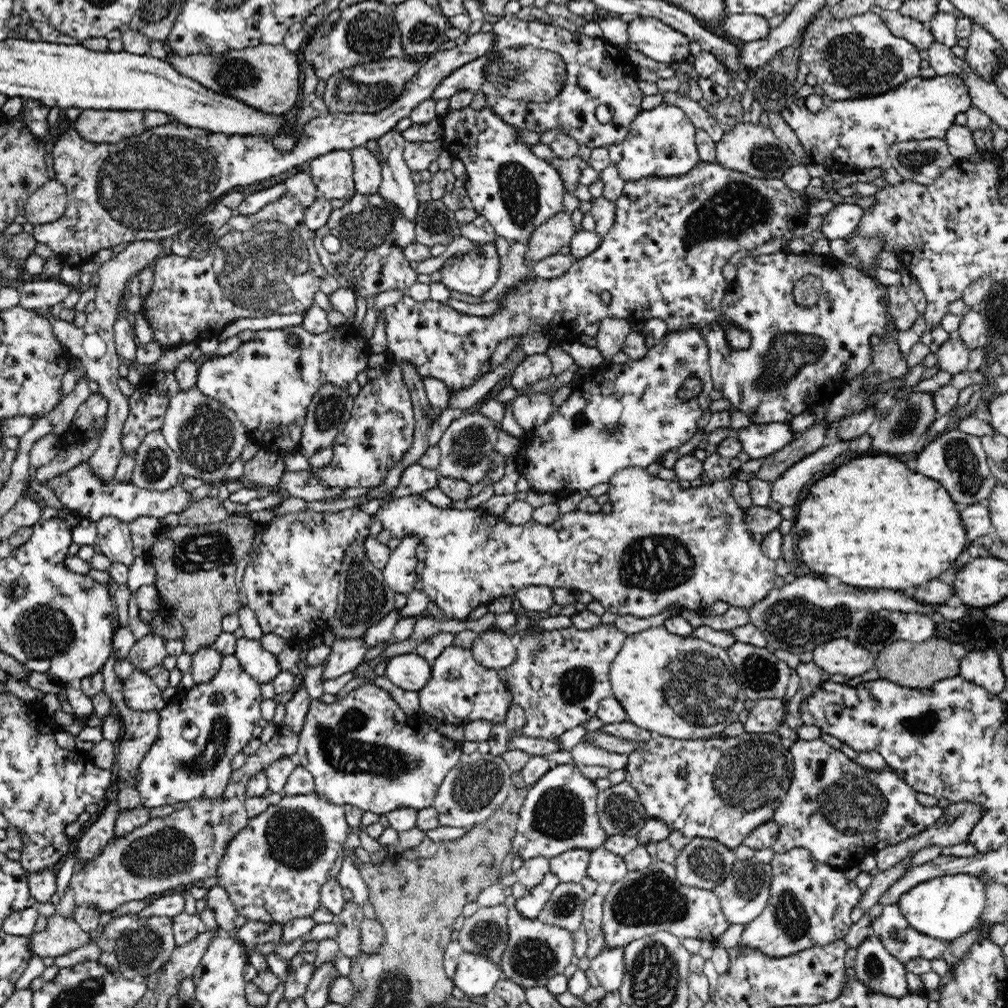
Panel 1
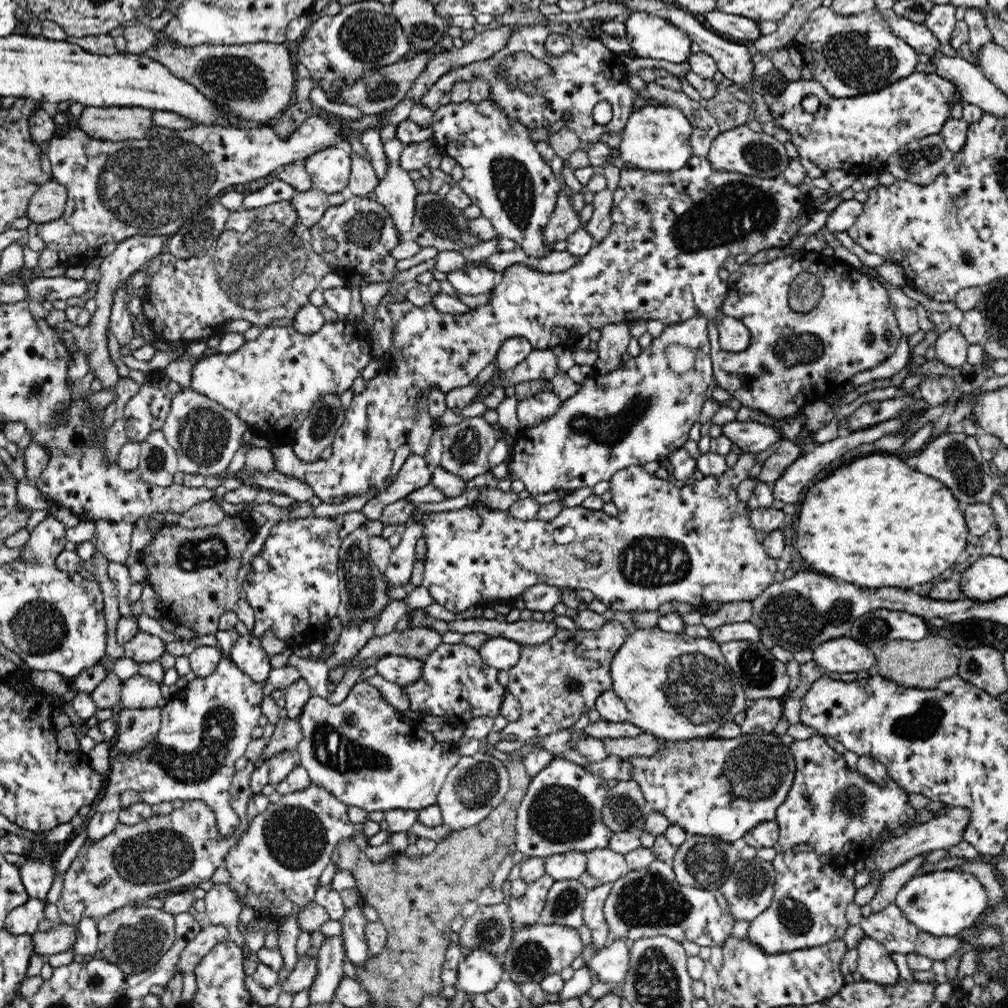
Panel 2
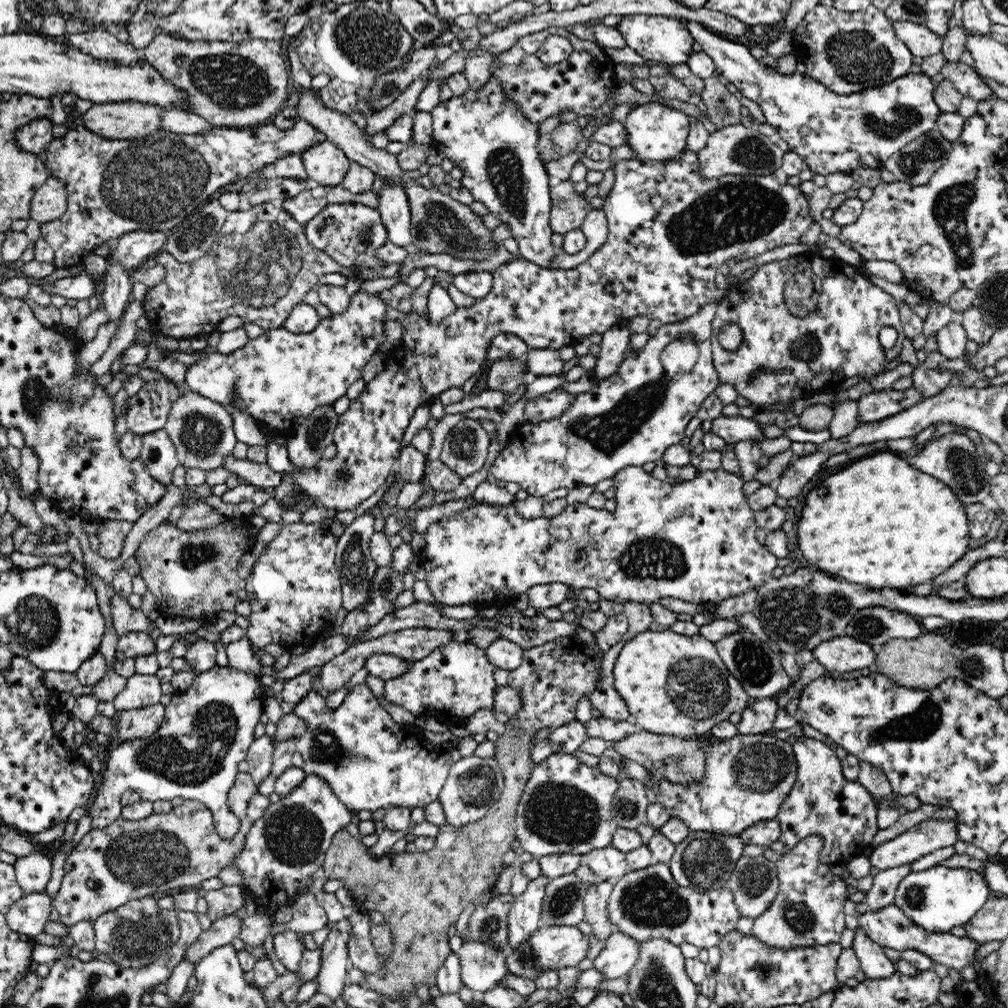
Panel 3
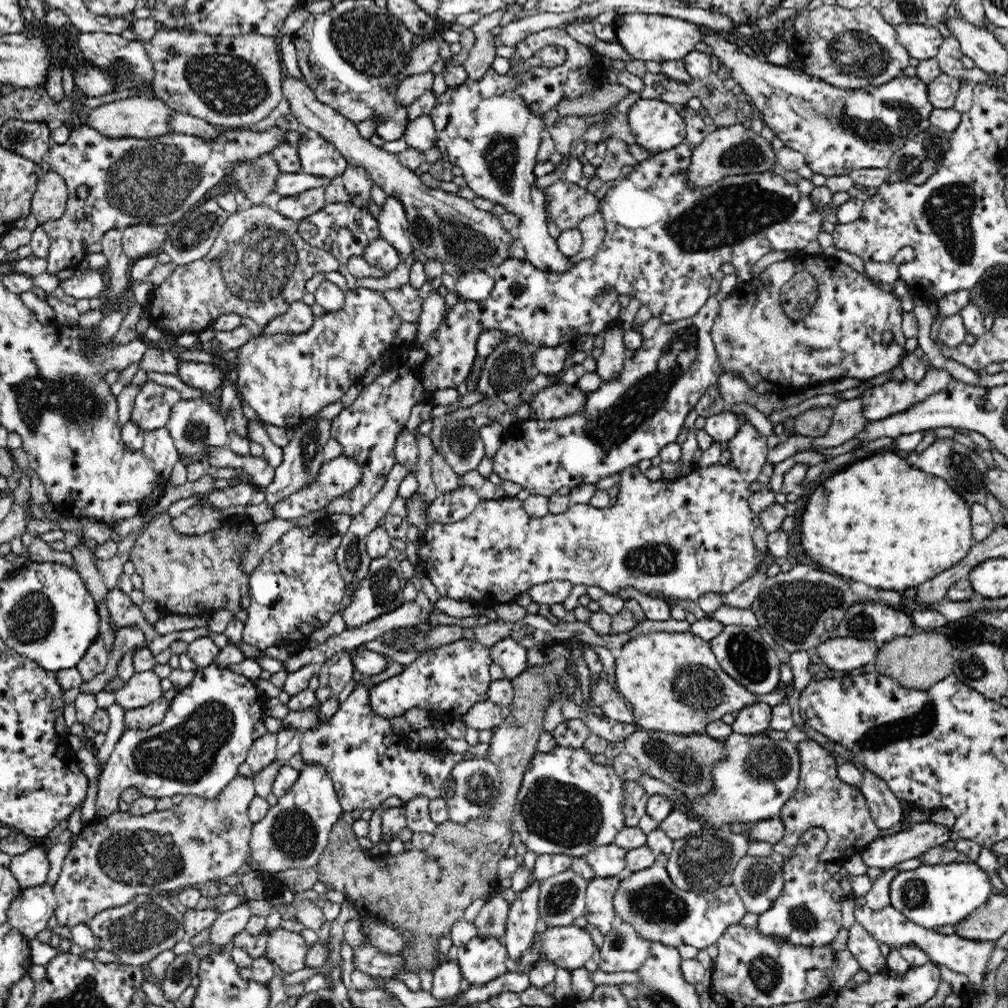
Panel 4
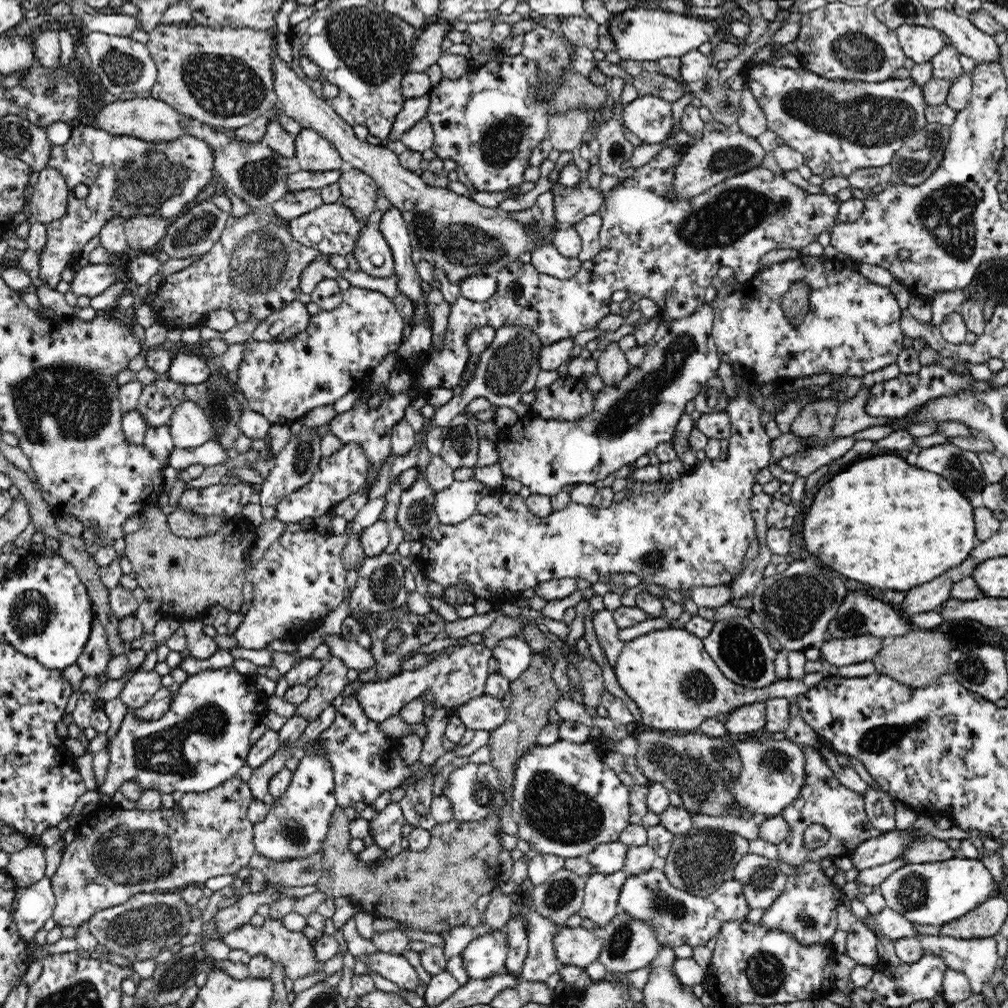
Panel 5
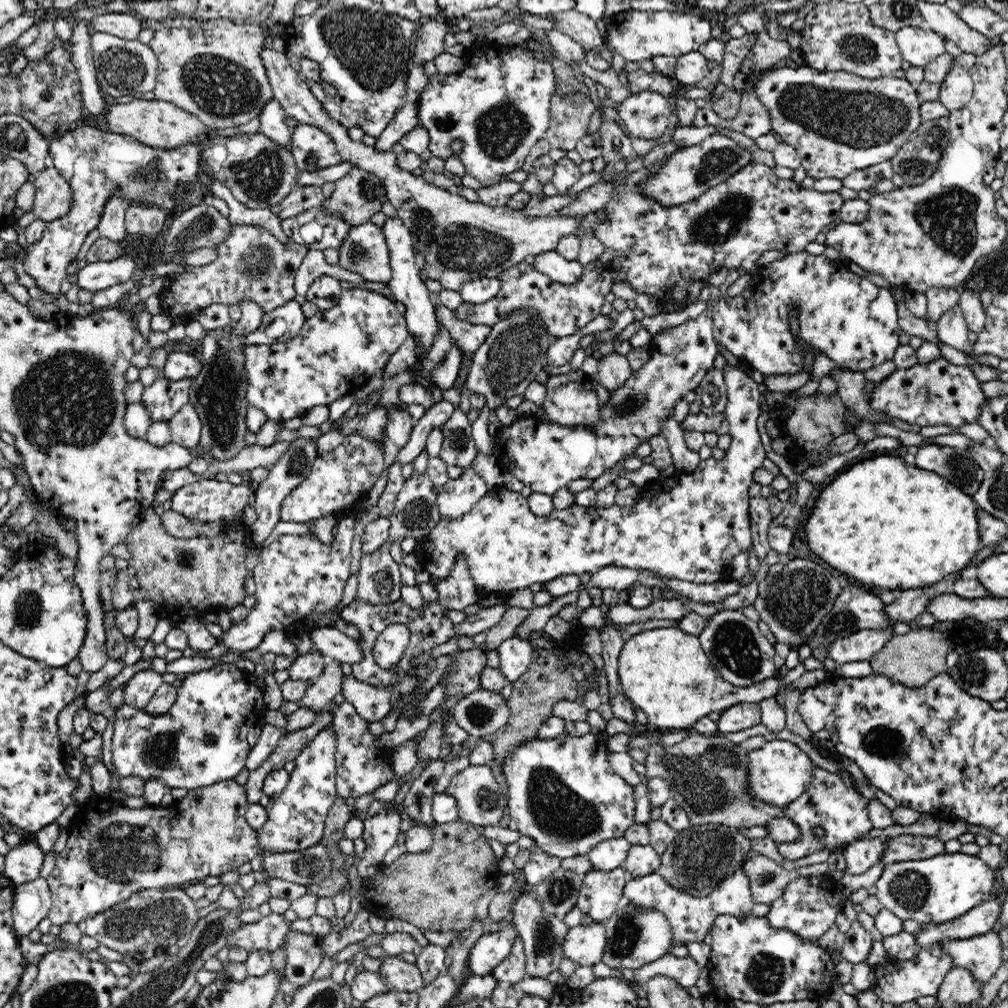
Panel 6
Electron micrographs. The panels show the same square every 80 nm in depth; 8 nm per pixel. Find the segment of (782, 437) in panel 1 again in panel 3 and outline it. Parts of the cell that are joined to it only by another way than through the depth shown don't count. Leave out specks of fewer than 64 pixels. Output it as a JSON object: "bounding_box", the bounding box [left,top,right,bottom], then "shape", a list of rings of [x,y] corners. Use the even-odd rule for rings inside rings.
{"bounding_box":[711,414,764,443],"shape":[[[721,414],[711,420],[712,433],[718,435],[727,443],[738,442],[738,440],[764,440],[764,434],[760,431],[758,423],[753,418],[738,416],[724,416]]]}

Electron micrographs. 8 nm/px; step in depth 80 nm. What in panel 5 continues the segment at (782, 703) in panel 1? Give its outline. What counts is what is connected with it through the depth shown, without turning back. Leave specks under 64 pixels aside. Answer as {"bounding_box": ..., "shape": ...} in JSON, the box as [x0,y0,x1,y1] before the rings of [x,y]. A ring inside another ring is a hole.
{"bounding_box":[725,701,766,737],"shape":[[[764,701],[740,706],[732,710],[725,724],[727,736],[752,737],[760,732],[766,723]]]}

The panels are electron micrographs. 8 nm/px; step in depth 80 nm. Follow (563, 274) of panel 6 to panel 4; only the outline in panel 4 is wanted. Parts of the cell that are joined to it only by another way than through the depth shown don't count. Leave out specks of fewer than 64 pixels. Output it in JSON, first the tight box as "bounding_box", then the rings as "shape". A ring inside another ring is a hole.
{"bounding_box":[429,46,575,273],"shape":[[[546,46],[534,54],[532,60],[518,60],[510,62],[509,70],[499,74],[492,67],[478,78],[470,80],[466,78],[464,84],[452,88],[447,86],[446,91],[436,97],[436,105],[429,113],[436,128],[435,147],[442,153],[442,159],[464,171],[467,187],[471,188],[478,198],[487,198],[494,204],[504,204],[507,212],[512,212],[520,217],[520,224],[516,229],[518,243],[524,245],[527,261],[536,268],[546,272],[565,273],[575,264],[569,258],[560,253],[556,240],[548,234],[546,226],[546,209],[544,209],[544,194],[536,192],[534,186],[534,168],[537,164],[536,155],[542,142],[542,135],[546,131],[544,115],[538,115],[530,111],[530,107],[524,103],[524,98],[518,93],[517,86],[524,73],[537,66],[553,67],[562,64],[566,59],[565,50],[561,46]]]}

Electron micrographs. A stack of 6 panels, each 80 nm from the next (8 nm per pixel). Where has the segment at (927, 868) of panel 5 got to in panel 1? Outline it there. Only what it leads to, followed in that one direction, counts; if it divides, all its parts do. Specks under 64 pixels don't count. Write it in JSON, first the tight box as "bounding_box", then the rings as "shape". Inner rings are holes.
{"bounding_box":[898,873,987,940],"shape":[[[966,873],[934,876],[912,886],[908,892],[900,894],[898,905],[903,917],[918,932],[940,940],[956,940],[980,920],[987,901],[984,882],[980,877]]]}

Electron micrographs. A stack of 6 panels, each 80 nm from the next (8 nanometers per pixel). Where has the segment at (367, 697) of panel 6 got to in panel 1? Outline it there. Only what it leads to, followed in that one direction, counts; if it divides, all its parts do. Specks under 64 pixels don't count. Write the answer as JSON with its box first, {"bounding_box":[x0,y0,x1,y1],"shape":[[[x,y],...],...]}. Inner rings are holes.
{"bounding_box":[416,645,513,726],"shape":[[[455,645],[447,647],[430,665],[430,678],[420,690],[416,690],[420,709],[450,725],[464,726],[476,720],[492,724],[505,722],[513,696],[507,685],[500,681],[494,669],[486,668],[474,659],[472,650]]]}

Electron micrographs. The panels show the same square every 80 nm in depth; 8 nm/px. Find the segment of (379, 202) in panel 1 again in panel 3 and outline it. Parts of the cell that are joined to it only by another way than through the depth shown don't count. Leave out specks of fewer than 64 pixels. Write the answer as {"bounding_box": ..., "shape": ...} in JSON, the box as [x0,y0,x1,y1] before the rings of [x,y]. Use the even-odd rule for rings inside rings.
{"bounding_box":[305,203,389,268],"shape":[[[361,203],[330,204],[306,222],[305,236],[308,243],[317,250],[326,253],[340,266],[366,266],[366,268],[382,268],[386,263],[376,257],[377,249],[383,243],[389,243],[380,211]]]}

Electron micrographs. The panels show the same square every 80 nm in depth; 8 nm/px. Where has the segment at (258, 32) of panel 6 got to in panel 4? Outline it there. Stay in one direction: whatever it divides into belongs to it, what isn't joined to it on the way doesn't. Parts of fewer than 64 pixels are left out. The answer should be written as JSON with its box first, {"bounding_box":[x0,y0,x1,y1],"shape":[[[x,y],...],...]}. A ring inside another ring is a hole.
{"bounding_box":[143,26,283,131],"shape":[[[160,26],[143,45],[155,70],[152,82],[154,97],[162,100],[172,112],[200,118],[223,131],[241,130],[264,120],[282,100],[283,62],[278,46],[270,36],[255,32],[238,36],[212,36],[197,30]]]}

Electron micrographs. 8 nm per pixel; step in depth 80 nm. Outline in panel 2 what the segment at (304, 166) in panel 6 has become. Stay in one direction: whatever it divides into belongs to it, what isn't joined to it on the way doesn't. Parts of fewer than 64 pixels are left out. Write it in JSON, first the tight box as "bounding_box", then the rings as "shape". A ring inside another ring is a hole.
{"bounding_box":[304,143,351,194],"shape":[[[346,143],[324,148],[304,159],[306,171],[314,187],[329,194],[346,191],[351,174],[351,154]]]}

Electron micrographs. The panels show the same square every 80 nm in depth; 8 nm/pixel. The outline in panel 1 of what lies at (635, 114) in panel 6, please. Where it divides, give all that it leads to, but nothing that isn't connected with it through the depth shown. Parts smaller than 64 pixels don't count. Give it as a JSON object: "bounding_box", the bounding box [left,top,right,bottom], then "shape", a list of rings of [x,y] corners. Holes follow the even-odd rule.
{"bounding_box":[617,103,701,181],"shape":[[[662,103],[652,110],[642,110],[630,124],[628,137],[621,143],[622,160],[617,167],[620,177],[624,181],[639,180],[645,177],[670,177],[681,176],[688,173],[701,160],[696,147],[695,133],[692,122],[685,116],[684,112],[676,106],[667,106]]]}

